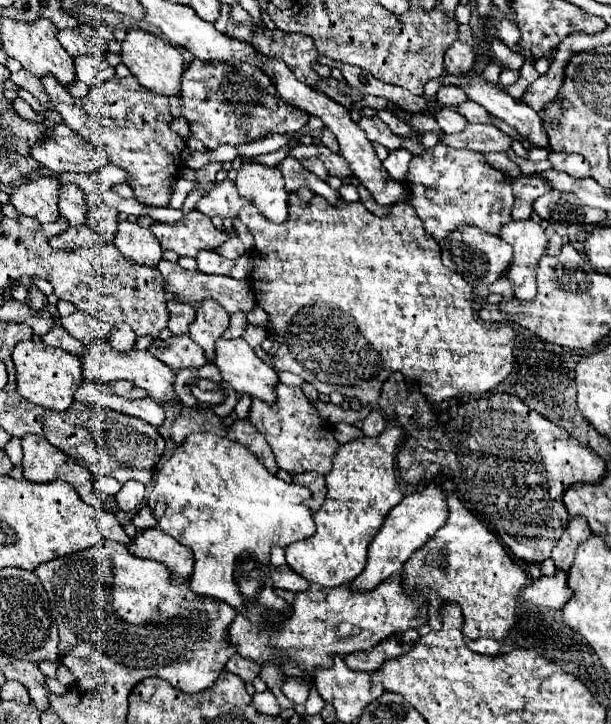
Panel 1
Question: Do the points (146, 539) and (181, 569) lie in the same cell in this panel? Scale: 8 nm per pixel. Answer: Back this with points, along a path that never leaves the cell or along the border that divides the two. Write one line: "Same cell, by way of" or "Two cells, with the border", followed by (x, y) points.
Same cell, by way of (168, 546)

